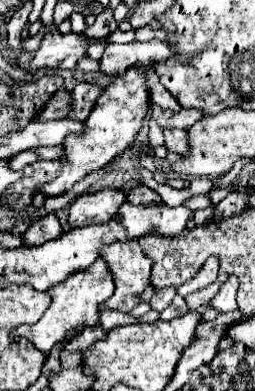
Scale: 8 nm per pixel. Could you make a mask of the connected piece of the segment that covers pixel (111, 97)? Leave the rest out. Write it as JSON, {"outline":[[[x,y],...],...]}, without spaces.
{"outline":[[[131,67],[125,73],[117,75],[115,81],[111,85],[107,85],[101,93],[101,97],[97,99],[95,107],[91,109],[89,117],[85,119],[83,131],[81,133],[69,133],[63,141],[63,169],[61,173],[45,183],[39,185],[37,191],[41,191],[47,197],[55,197],[55,195],[63,195],[65,191],[69,191],[77,181],[81,181],[85,175],[105,167],[113,157],[121,155],[135,139],[137,131],[141,129],[141,121],[147,113],[149,107],[149,89],[145,83],[145,69],[143,67]]]}

